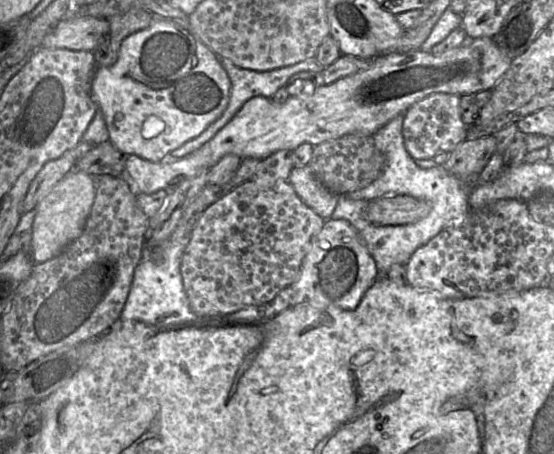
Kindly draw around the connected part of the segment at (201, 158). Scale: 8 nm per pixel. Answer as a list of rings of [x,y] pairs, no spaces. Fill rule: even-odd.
[[[490,37],[476,38],[468,45],[461,45],[441,55],[434,55],[420,49],[407,53],[380,55],[372,60],[367,69],[343,77],[328,85],[318,85],[311,94],[289,96],[283,103],[275,103],[262,96],[250,98],[212,139],[199,149],[176,161],[151,162],[136,155],[126,155],[125,169],[121,177],[128,181],[132,192],[136,195],[153,194],[159,190],[169,192],[203,170],[209,170],[227,154],[236,154],[241,159],[262,160],[279,150],[293,151],[302,143],[316,146],[327,140],[349,134],[374,135],[391,119],[400,113],[405,113],[413,104],[431,94],[448,93],[461,96],[492,90],[510,65],[511,59],[499,50]]]

